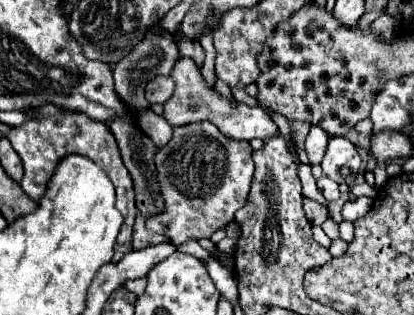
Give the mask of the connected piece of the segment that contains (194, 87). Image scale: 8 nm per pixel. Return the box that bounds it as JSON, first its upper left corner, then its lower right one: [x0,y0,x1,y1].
[163,57,279,141]

